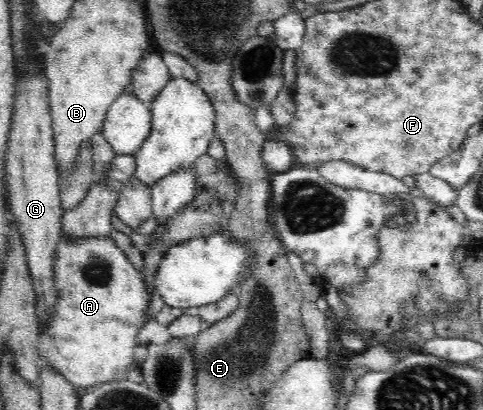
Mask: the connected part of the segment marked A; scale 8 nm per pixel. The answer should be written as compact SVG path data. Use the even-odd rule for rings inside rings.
M60 233L60 241L56 245L56 261L54 261L54 282L56 282L56 292L58 292L58 301L54 307L53 317L48 324L40 327L39 335L39 356L48 361L49 365L64 376L64 378L72 385L84 390L92 390L98 388L101 384L110 382L120 373L120 371L130 371L139 367L142 358L142 349L139 347L137 335L141 329L149 321L149 295L148 288L144 284L144 278L141 271L134 267L134 264L128 260L125 253L115 244L115 241L109 236L89 236L89 237L67 237Z

